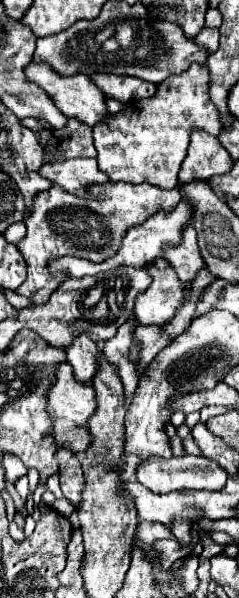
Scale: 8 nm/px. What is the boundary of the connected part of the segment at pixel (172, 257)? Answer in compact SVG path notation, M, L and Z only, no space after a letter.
M186 224L186 228L182 228L182 240L178 244L166 244L164 258L176 270L176 274L182 280L184 286L204 266L204 260L200 256L198 244L196 244L196 232L194 232L192 224Z

